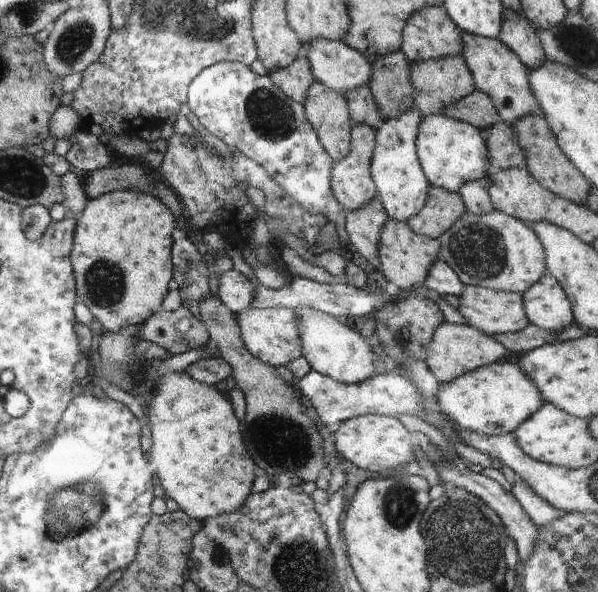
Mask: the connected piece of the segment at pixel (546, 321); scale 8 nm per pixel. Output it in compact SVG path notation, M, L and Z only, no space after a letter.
M548 273L543 274L522 296L529 324L557 333L575 324L572 302L559 282Z

